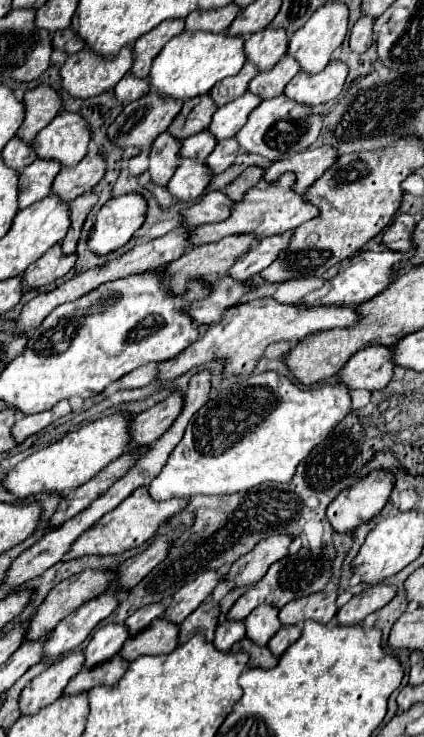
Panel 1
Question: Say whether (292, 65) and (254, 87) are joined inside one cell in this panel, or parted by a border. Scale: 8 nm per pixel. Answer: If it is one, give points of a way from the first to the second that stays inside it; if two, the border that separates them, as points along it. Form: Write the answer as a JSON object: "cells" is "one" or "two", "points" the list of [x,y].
{"cells":"one","points":[[273,78]]}

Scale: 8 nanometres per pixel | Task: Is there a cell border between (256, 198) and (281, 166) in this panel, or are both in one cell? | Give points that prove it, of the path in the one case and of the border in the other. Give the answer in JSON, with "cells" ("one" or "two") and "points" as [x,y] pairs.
{"cells":"two","points":[[263,181],[267,183],[275,182],[287,171],[295,172],[296,183],[294,184],[294,190],[303,195]]}

